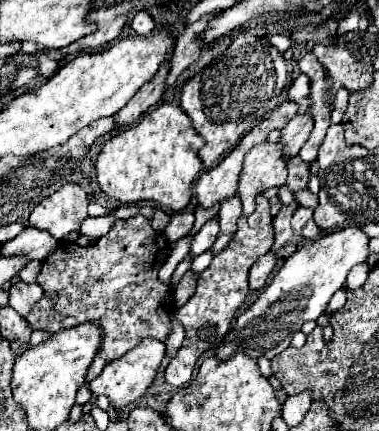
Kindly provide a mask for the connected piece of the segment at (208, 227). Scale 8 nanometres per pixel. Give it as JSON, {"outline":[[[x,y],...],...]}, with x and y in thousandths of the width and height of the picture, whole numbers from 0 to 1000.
{"outline":[[[551,510],[551,515],[541,515],[536,529],[530,529],[530,534],[509,548],[509,557],[504,557],[499,594],[515,599],[515,594],[546,585],[546,580],[562,571],[562,561],[567,561],[573,538],[578,538],[578,520],[573,520],[573,510]]]}

